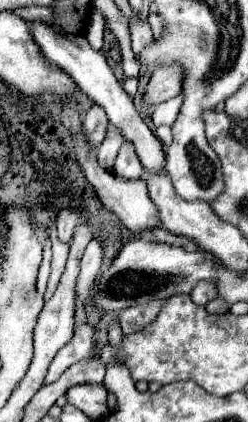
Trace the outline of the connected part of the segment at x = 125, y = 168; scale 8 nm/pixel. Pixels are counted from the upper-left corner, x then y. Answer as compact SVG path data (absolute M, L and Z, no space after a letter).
M124 142L118 156L116 156L116 164L114 164L114 172L122 178L140 178L142 176L142 164L136 156L134 144Z

